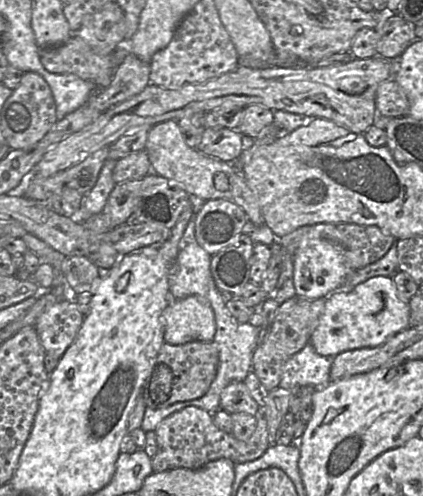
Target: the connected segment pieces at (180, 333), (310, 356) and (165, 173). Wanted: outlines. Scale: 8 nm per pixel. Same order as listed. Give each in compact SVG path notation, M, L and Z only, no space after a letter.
M201 296L171 299L162 319L164 342L172 345L212 341L216 332L213 309Z
M307 343L283 366L279 387L294 391L311 386L321 389L330 383L330 369L335 356L322 356Z
M167 120L153 125L148 132L145 150L150 159L152 171L177 183L192 199L198 201L227 199L243 209L251 224L256 226L264 224L258 200L238 171L237 162L234 169L227 162L205 156L197 149L190 148L176 120Z

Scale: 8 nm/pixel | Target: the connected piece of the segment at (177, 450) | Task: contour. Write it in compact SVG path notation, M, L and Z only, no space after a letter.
M187 406L164 418L156 427L157 452L151 458L152 470L163 472L176 468L199 469L208 462L220 458L230 459L234 464L253 461L264 454L270 446L268 426L263 409L259 407L255 415L257 424L254 432L246 441L236 439L231 433L216 427L212 413L196 406Z

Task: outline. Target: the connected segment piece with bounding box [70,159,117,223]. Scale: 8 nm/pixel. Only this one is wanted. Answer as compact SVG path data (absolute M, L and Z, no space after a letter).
M107 159L92 190L82 197L81 206L70 219L81 223L89 217L103 212L107 199L114 189L113 170L117 160Z

